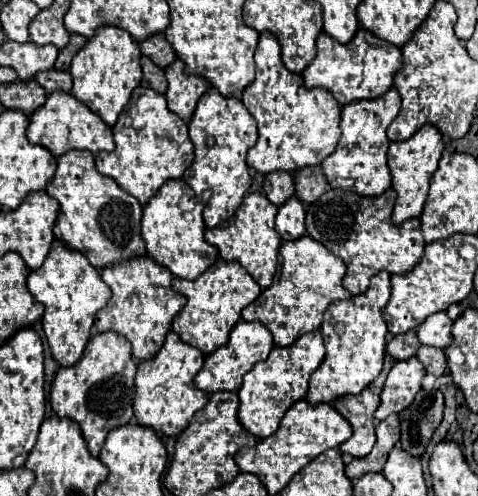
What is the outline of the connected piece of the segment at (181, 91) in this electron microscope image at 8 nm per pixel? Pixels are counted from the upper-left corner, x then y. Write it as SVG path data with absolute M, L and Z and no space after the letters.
M179 58L165 68L165 76L169 82L165 98L169 102L169 110L175 112L181 120L189 122L197 106L197 100L209 90L209 82L201 76L185 74L183 68L185 66Z

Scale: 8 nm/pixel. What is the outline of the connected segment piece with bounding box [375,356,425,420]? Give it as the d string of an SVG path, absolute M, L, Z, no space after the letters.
M415 356L395 362L387 374L381 392L381 404L375 410L375 418L385 420L389 414L407 408L413 402L415 394L421 390L423 376L425 376L425 366L421 366L421 362Z

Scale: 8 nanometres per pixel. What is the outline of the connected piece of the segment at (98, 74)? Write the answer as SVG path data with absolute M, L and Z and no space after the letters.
M101 26L91 40L73 56L71 76L73 88L71 94L83 102L91 112L101 116L109 126L115 124L117 116L125 108L131 98L131 92L141 82L141 50L139 42L123 28L117 26Z

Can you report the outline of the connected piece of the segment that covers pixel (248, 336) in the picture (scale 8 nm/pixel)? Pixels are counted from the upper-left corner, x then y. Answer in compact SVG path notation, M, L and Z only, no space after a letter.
M239 320L237 326L231 330L229 342L205 358L203 370L195 376L195 386L199 390L207 390L207 392L219 392L219 390L235 392L235 390L239 390L243 376L253 368L255 362L265 360L269 356L271 348L273 348L273 336L261 322Z

